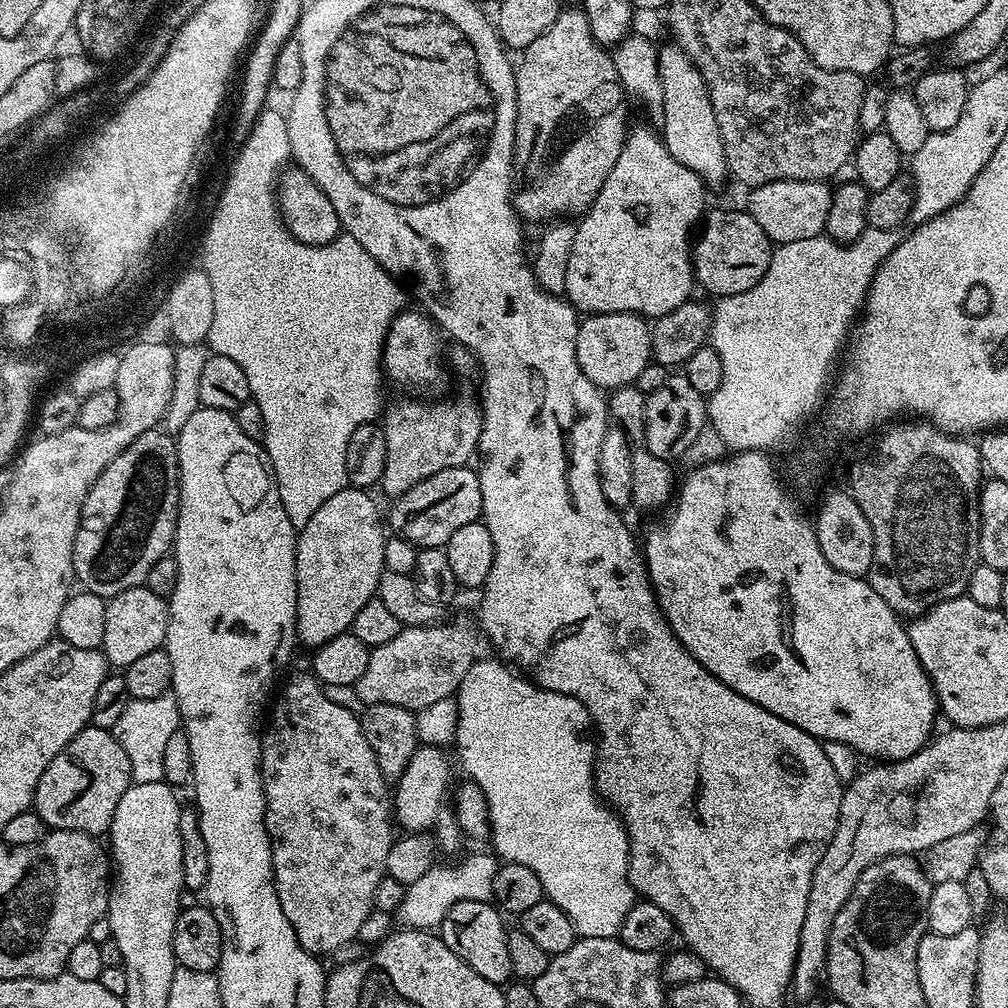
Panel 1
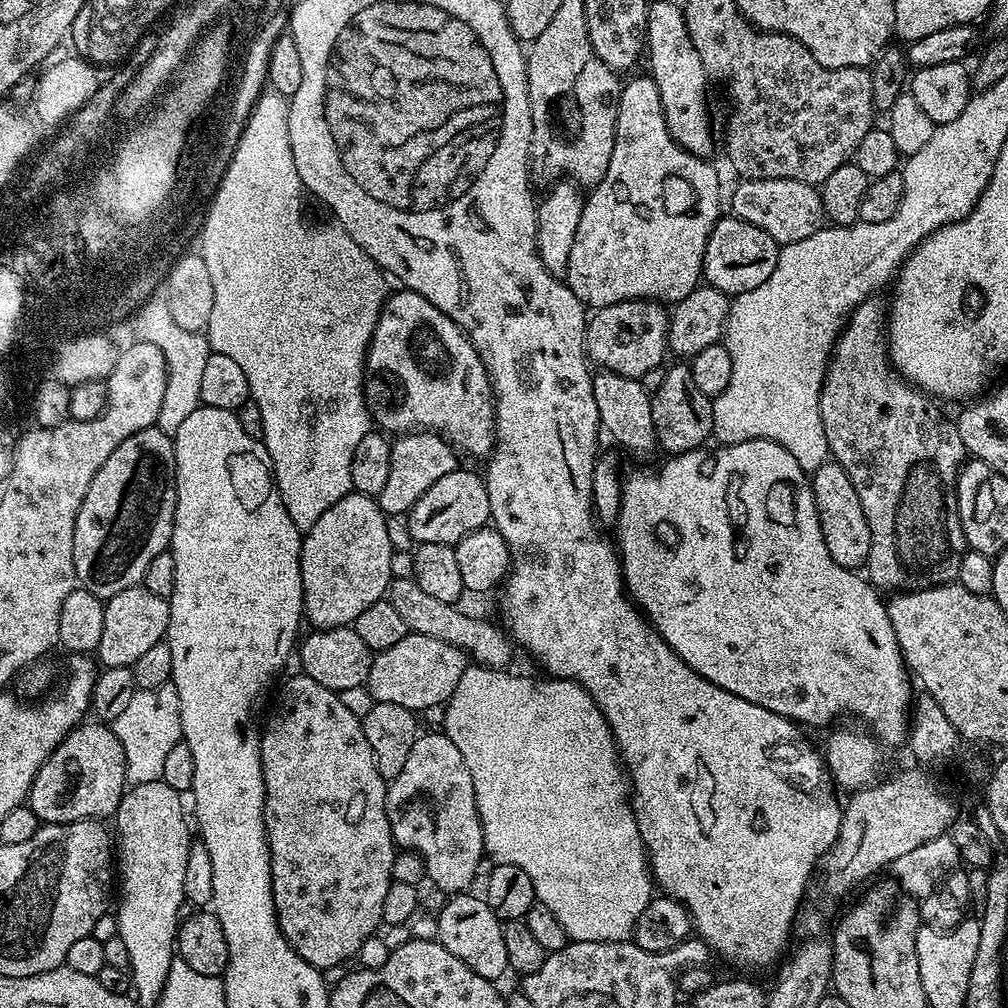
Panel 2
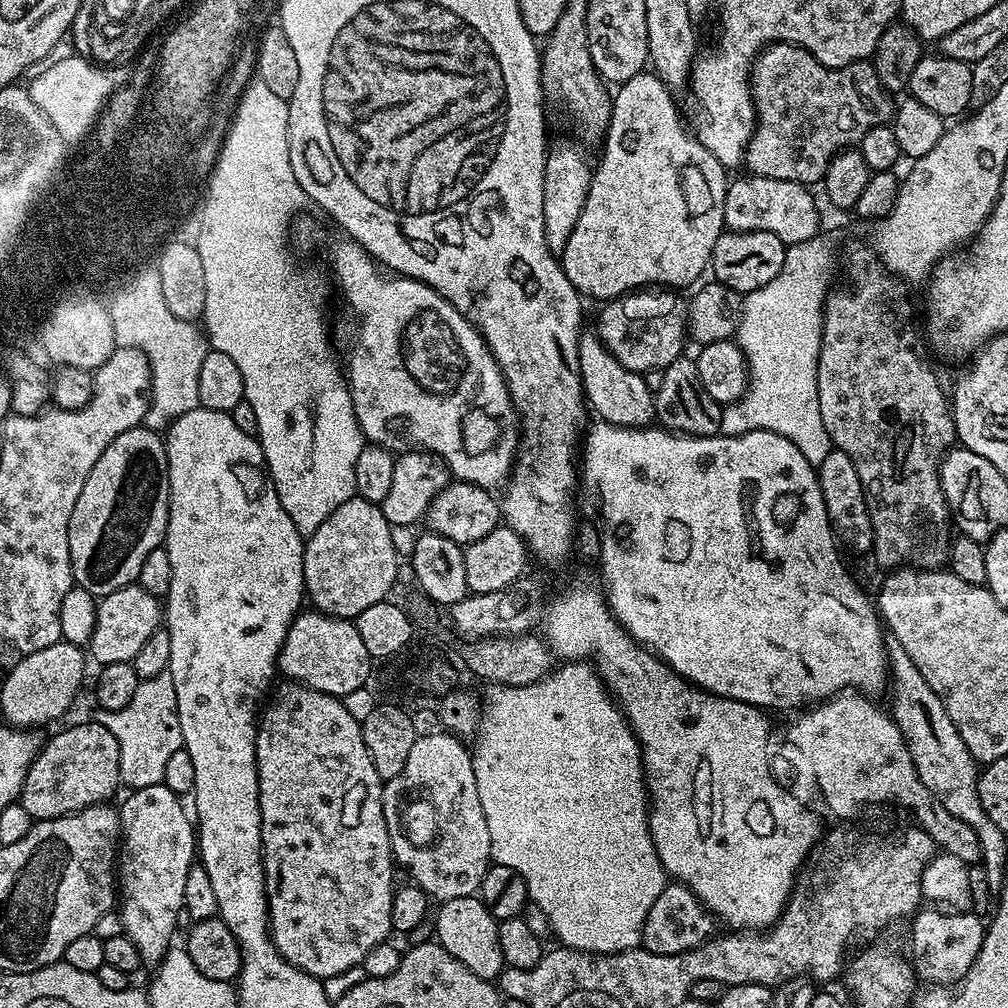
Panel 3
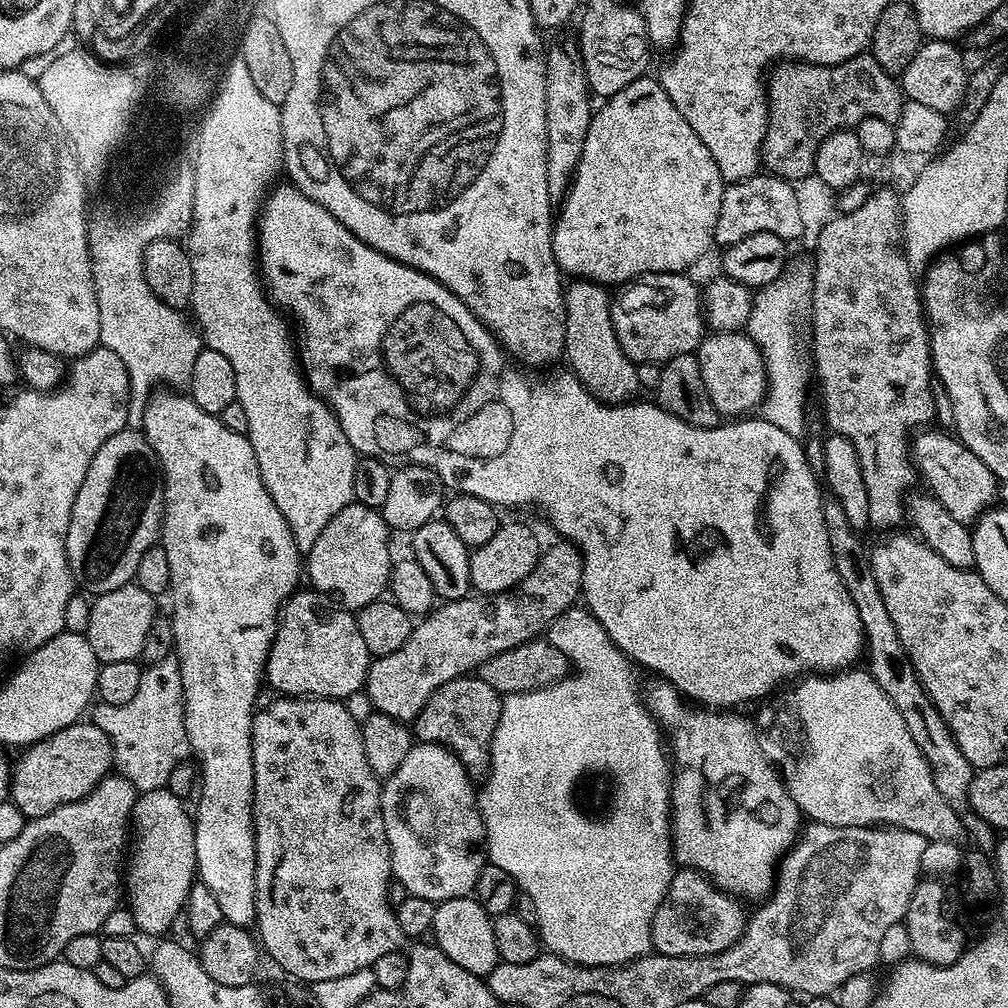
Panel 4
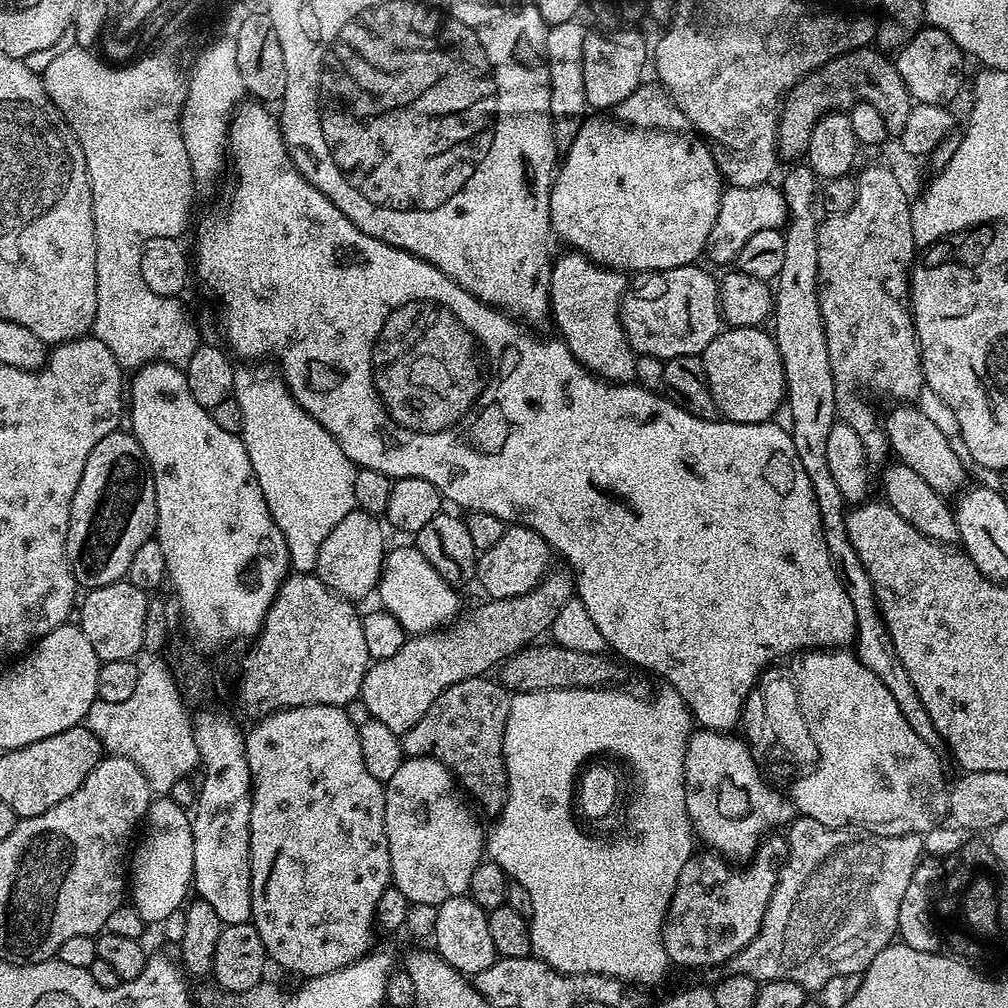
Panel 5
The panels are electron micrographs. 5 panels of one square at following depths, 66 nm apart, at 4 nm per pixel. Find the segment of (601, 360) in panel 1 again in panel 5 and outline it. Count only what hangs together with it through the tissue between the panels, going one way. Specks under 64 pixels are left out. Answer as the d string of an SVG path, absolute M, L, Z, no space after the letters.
M687 264L661 272L641 272L635 277L635 286L629 287L620 303L620 321L637 356L653 356L663 361L679 356L700 356L706 346L714 342L714 338L722 330L720 285L715 275L712 277L706 269L700 267Z

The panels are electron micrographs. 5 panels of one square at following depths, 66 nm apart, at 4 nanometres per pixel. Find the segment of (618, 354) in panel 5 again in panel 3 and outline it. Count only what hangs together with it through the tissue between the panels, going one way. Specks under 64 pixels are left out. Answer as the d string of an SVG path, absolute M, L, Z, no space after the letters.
M581 331L578 342L578 370L584 387L587 407L597 412L605 424L617 424L623 428L647 428L653 423L656 402L650 386L646 386L643 375L634 370L626 370L610 350L600 341L595 331Z

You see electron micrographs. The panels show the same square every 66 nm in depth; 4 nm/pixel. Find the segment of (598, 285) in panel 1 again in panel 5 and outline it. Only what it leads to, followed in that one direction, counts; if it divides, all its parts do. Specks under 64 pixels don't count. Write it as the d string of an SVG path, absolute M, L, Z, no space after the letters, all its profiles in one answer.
M641 83L640 87L630 94L630 98L623 100L618 106L603 114L592 114L585 119L584 125L578 130L578 138L563 153L558 164L550 190L550 222L552 231L569 249L578 251L600 264L603 268L615 268L616 271L625 274L639 274L641 272L661 272L678 266L696 264L699 256L705 255L710 230L714 230L714 218L718 218L718 206L720 205L720 194L722 191L722 177L716 168L716 160L712 156L711 147L702 139L699 132L693 128L692 123L674 106L667 92L655 83Z

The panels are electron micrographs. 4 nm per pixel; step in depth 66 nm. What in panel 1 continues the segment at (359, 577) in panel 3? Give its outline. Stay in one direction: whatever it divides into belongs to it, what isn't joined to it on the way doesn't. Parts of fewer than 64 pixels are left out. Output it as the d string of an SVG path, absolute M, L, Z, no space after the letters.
M343 488L324 502L306 526L299 529L295 550L295 582L296 635L301 645L317 648L347 633L358 611L376 596L381 574L385 571L384 546L388 538L384 534L386 526L383 515L380 516L371 496L365 489Z

